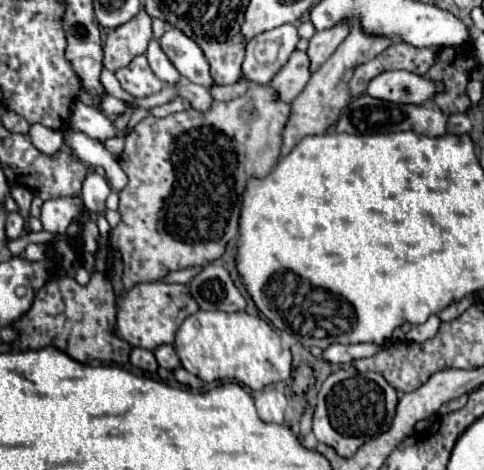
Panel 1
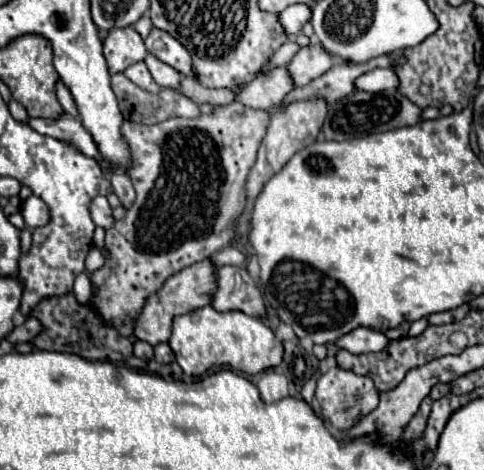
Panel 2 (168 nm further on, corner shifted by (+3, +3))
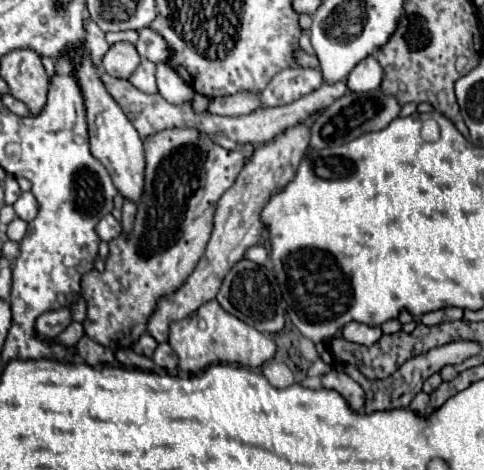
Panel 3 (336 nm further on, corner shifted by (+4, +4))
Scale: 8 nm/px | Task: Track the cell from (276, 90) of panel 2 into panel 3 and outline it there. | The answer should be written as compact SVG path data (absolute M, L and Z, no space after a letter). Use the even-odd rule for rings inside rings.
M239 92L233 96L219 96L211 102L209 112L217 116L243 116L261 106L261 96L253 92Z

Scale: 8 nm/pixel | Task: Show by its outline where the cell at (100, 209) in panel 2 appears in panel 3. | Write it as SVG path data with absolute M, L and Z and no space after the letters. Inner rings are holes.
M107 214L107 216L103 216L103 218L99 220L99 224L97 224L97 234L99 234L101 240L109 242L109 240L113 240L115 236L121 234L121 224L119 224L111 214Z

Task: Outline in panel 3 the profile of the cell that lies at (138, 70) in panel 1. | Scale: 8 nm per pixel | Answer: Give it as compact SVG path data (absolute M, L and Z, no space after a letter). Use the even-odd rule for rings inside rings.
M141 60L137 70L129 76L129 82L139 88L145 94L155 94L157 84L155 84L155 64L149 60Z

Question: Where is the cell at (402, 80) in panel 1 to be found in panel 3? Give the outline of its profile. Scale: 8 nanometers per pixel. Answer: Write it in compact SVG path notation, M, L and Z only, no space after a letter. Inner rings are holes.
M367 56L367 60L359 62L349 78L347 78L347 86L353 90L353 92L369 92L369 90L375 90L379 88L381 80L383 80L385 72L383 68L379 66L379 62L373 58L373 56Z

